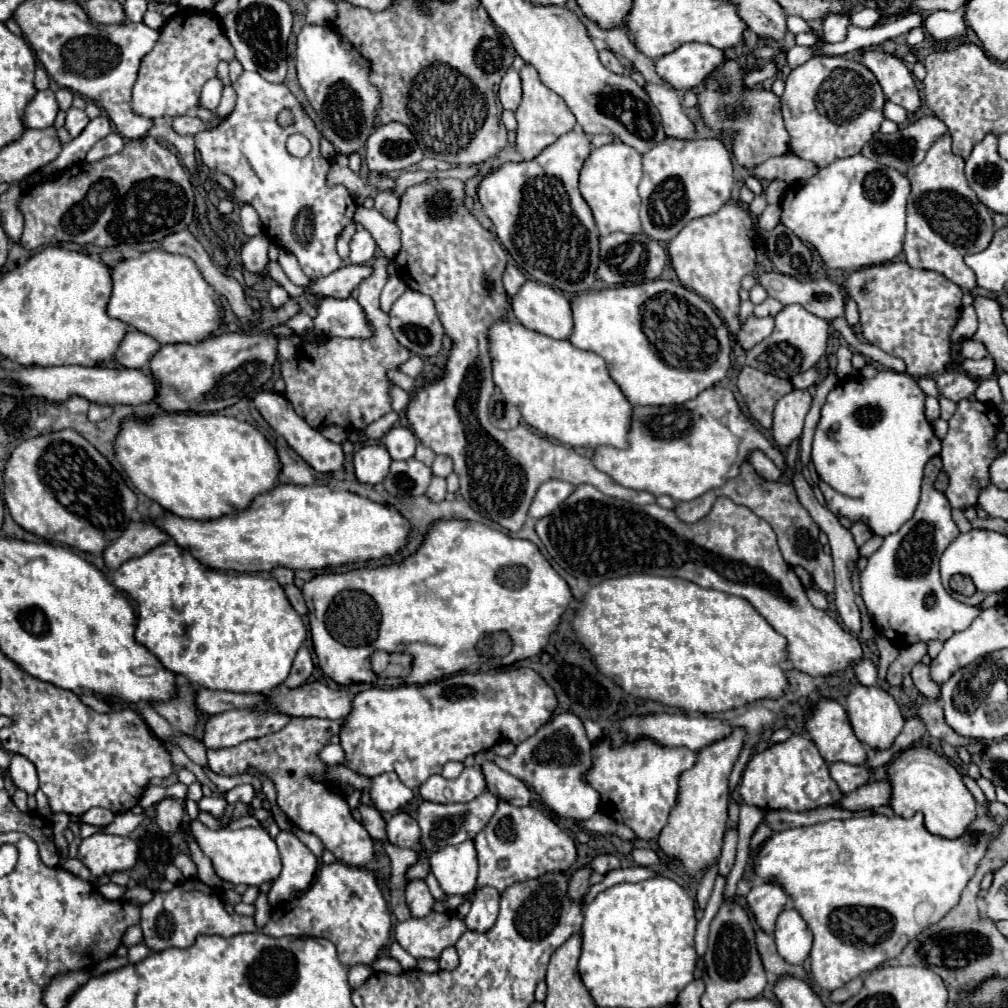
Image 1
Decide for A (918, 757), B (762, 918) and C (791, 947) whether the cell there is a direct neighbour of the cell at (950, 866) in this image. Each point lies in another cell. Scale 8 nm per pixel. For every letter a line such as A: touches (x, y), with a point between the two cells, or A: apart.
A: touches (931, 831)
B: touches (779, 885)
C: touches (807, 927)

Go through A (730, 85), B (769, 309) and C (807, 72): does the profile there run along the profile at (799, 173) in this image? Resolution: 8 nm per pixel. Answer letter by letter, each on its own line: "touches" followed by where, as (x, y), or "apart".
A: touches (771, 157)
B: apart
C: touches (805, 159)

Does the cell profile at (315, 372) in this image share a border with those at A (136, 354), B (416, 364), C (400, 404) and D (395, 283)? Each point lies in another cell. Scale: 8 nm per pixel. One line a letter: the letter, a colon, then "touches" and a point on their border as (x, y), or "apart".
A: apart
B: touches (404, 362)
C: touches (390, 397)
D: touches (380, 295)

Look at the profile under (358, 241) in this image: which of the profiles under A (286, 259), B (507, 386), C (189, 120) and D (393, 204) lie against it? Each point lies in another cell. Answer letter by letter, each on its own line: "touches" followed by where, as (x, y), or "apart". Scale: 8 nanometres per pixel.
A: apart
B: apart
C: apart
D: apart

